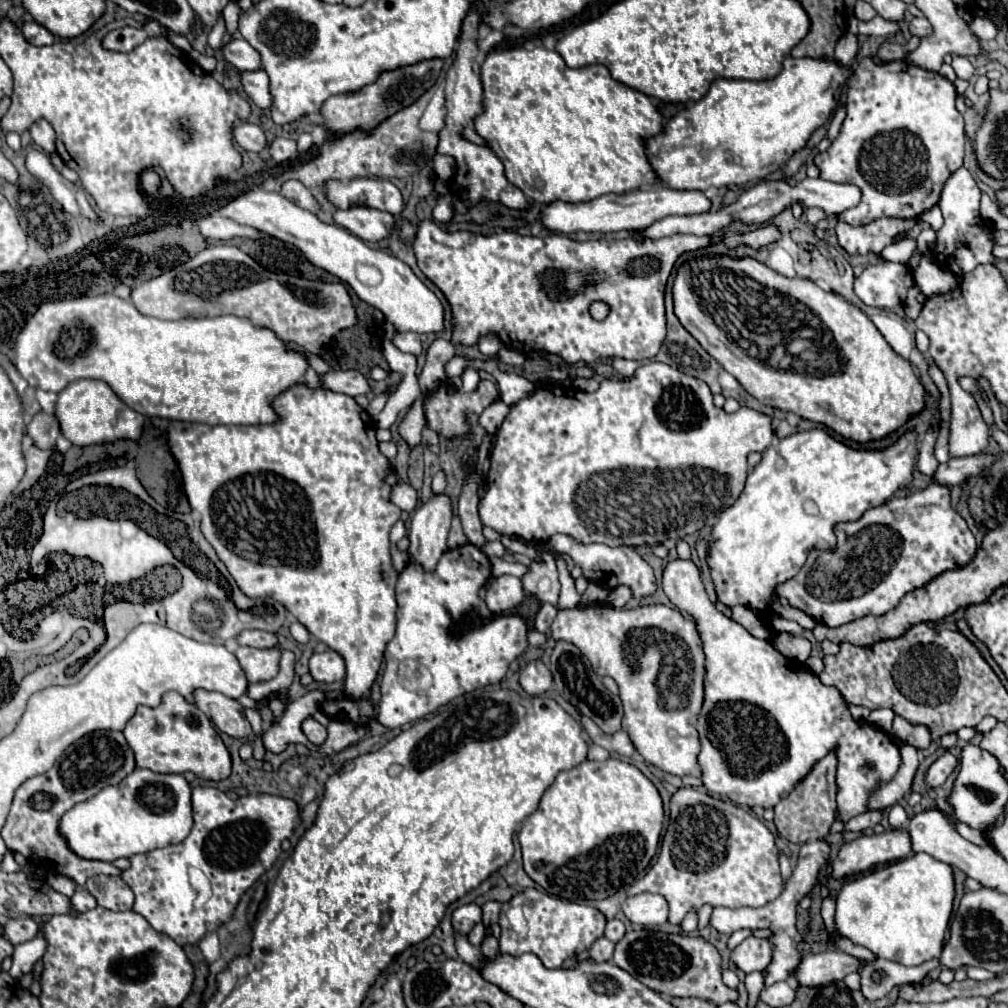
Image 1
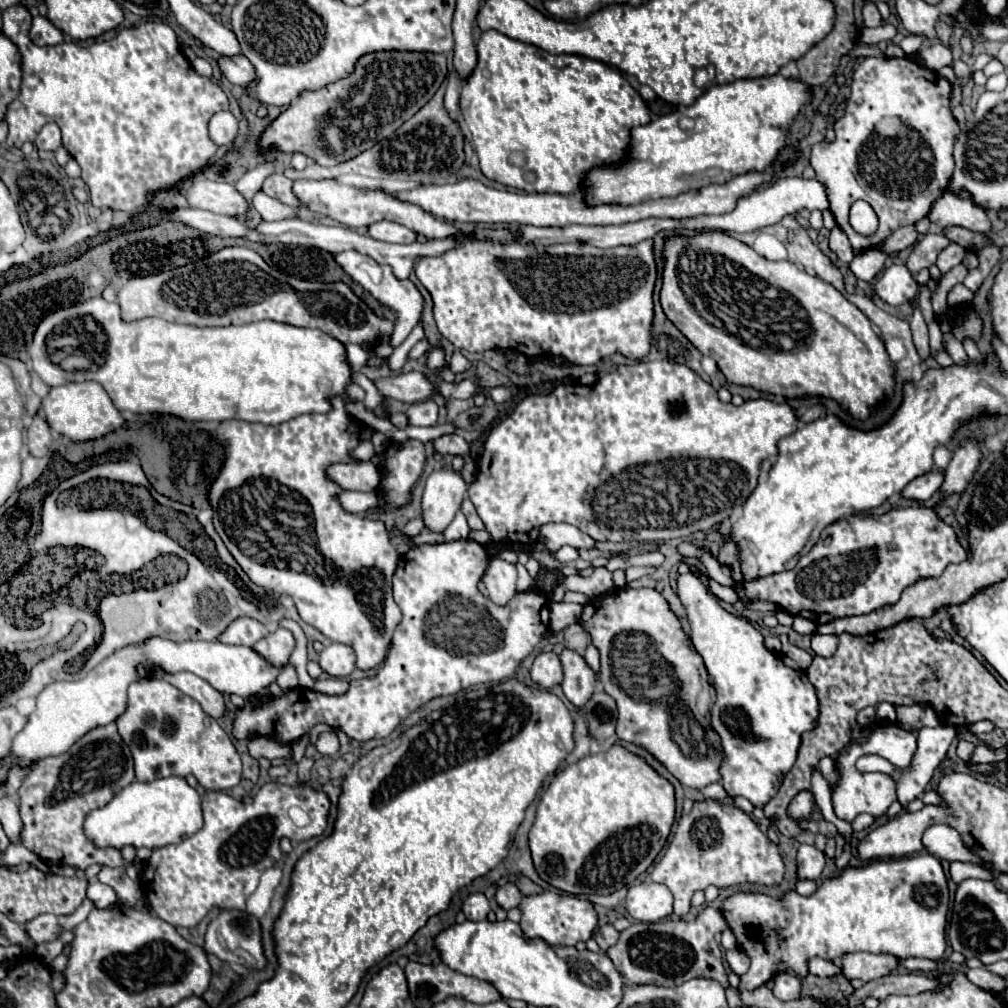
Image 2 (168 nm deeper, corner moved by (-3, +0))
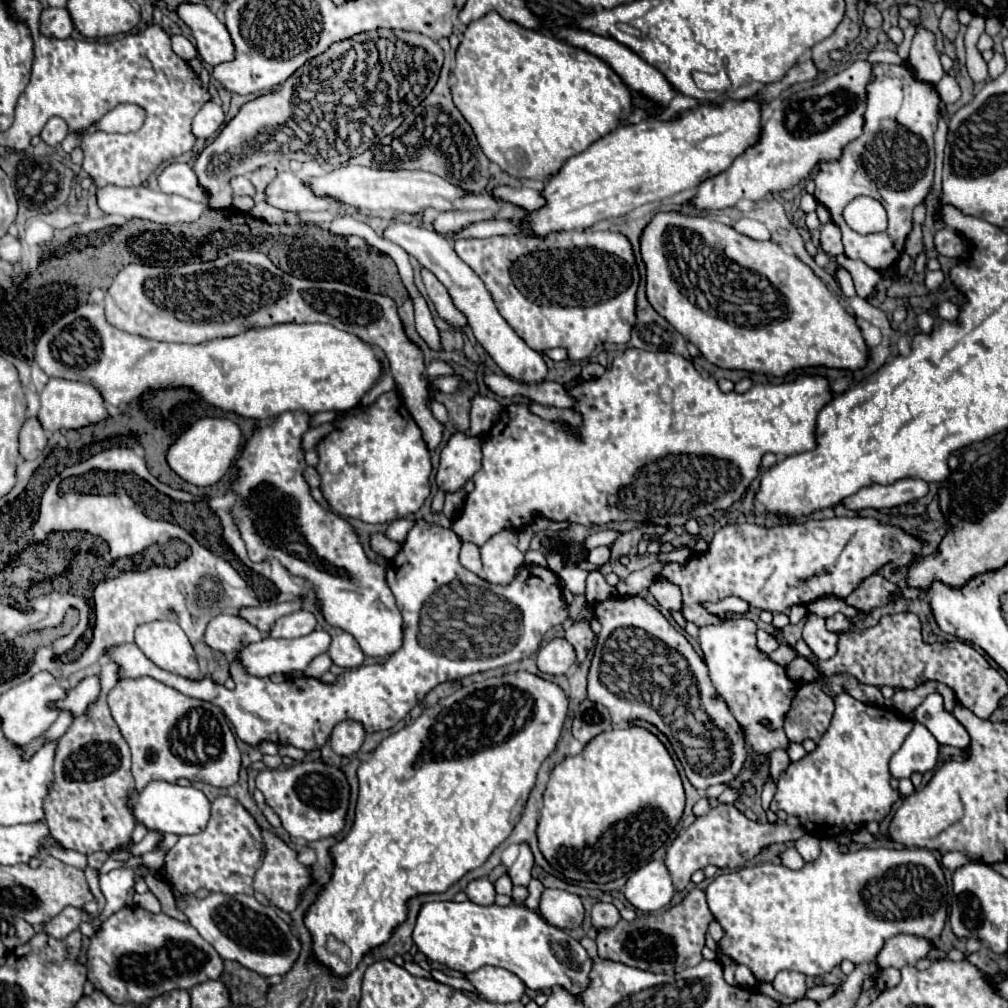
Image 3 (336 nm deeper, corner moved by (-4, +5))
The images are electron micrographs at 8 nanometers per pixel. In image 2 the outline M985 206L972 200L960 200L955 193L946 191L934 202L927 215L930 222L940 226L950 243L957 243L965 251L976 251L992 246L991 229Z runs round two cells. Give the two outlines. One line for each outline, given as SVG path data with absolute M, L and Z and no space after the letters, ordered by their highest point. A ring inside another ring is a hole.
M946 191L934 202L927 218L941 229L957 225L974 232L991 234L994 225L989 221L984 207L977 205L973 199L960 200L955 193Z
M947 226L942 230L945 238L950 240L950 243L957 243L965 251L976 251L986 246L992 246L993 242L991 239L991 234L974 232L973 230L968 230L963 226Z

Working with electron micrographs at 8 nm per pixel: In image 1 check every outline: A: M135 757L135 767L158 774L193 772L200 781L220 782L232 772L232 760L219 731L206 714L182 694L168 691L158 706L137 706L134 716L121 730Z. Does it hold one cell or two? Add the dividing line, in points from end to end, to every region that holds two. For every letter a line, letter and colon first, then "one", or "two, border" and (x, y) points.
A: one

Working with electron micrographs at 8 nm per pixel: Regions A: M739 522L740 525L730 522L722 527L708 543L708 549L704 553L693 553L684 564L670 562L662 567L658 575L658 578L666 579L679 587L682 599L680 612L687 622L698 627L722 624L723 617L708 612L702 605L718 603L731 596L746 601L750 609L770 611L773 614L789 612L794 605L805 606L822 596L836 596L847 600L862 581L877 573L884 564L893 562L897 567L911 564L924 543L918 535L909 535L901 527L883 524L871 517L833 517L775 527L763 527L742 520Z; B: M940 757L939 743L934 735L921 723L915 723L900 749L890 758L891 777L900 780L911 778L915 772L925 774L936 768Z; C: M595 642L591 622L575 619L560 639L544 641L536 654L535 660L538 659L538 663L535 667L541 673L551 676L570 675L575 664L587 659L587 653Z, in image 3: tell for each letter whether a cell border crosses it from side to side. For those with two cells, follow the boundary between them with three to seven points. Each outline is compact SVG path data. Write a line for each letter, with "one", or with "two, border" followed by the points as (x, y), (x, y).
A: one
B: one
C: two, border (563, 635), (573, 647), (578, 662)

